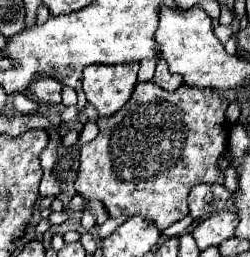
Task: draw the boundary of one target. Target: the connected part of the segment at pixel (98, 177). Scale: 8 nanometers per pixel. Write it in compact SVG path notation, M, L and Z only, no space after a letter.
M139 82L129 102L111 116L97 120L99 134L95 140L81 144L79 148L79 172L75 188L85 200L103 202L109 216L133 216L141 214L157 224L159 230L169 228L177 220L187 216L187 196L195 184L223 184L225 176L217 168L219 154L227 148L229 128L225 110L229 100L213 90L195 90L191 86L179 86L169 92L153 82Z

